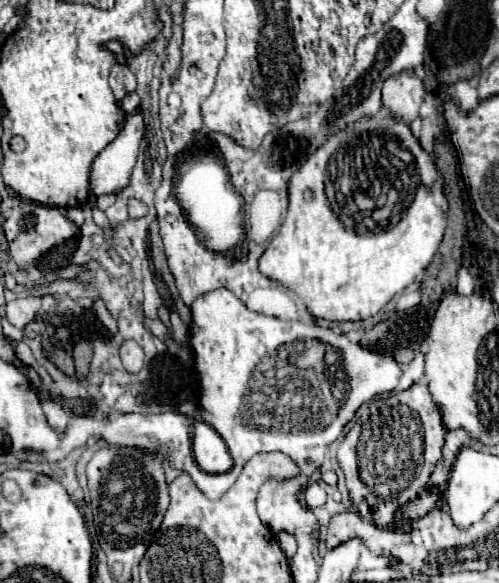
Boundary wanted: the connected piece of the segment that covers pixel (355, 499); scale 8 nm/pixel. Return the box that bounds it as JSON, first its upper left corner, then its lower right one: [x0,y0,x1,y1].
[337,383,445,527]

